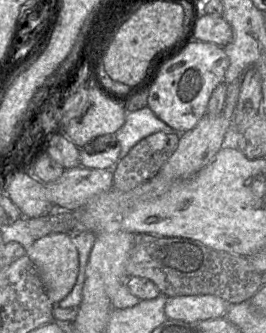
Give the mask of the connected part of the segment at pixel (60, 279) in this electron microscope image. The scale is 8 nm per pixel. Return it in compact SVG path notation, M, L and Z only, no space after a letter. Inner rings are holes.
M51 233L36 240L26 255L32 260L50 301L57 305L75 285L79 256L69 233Z

